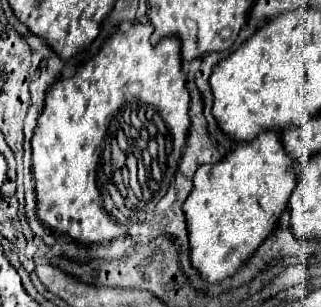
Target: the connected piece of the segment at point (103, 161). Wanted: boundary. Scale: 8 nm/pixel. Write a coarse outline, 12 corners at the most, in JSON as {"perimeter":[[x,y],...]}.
{"perimeter":[[116,31],[32,135],[36,215],[152,219],[190,117],[180,41]]}

